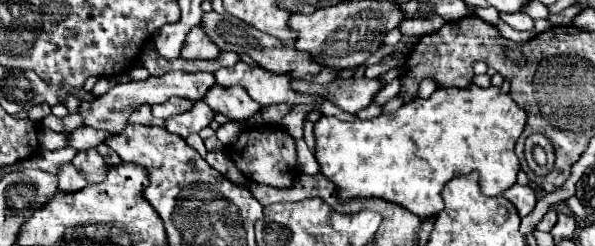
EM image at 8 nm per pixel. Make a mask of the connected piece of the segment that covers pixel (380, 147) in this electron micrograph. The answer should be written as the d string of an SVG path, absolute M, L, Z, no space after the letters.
M474 83L466 89L446 87L436 89L428 99L414 99L394 113L384 113L368 121L338 121L336 117L322 117L314 125L316 161L320 163L320 171L340 187L340 199L382 197L402 205L418 217L432 217L444 209L440 193L452 177L478 171L486 197L498 197L510 189L520 171L514 147L524 125L526 111L510 97L510 93L502 93L500 87L490 85L482 89Z

